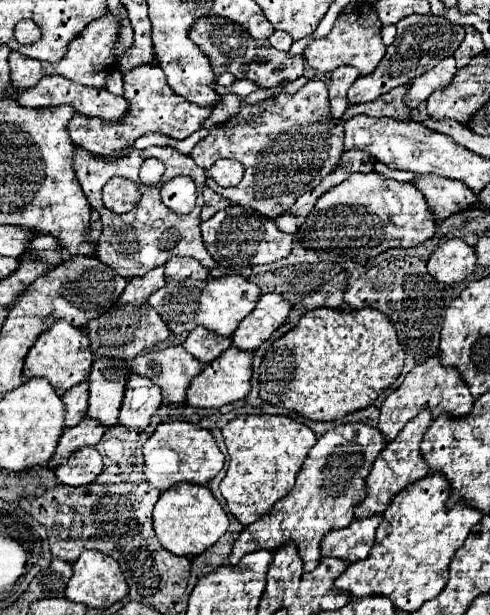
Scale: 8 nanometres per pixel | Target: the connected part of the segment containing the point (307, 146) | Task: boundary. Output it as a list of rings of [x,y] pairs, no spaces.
[[[313,78],[295,94],[283,94],[261,100],[253,106],[241,106],[239,114],[227,120],[227,128],[215,130],[193,148],[191,158],[203,170],[209,170],[219,158],[241,162],[245,174],[237,186],[223,188],[213,178],[207,178],[207,186],[235,206],[253,208],[259,214],[273,218],[277,212],[285,212],[301,192],[319,186],[341,160],[343,124],[329,116],[327,104],[327,84]]]

